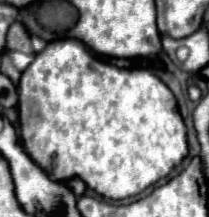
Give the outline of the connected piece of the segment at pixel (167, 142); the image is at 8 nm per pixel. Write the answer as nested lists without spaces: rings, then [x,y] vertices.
[[[64,38],[64,40],[54,40],[50,42],[42,52],[36,54],[34,62],[22,72],[22,78],[18,82],[18,94],[20,94],[20,102],[18,102],[18,112],[20,112],[20,130],[22,130],[22,140],[24,140],[24,148],[28,152],[28,156],[52,178],[58,182],[66,182],[70,178],[80,178],[86,182],[88,188],[92,188],[94,192],[98,192],[104,198],[110,200],[124,200],[130,196],[140,194],[142,190],[146,190],[148,186],[156,184],[160,178],[166,178],[186,156],[188,156],[188,132],[184,126],[184,120],[178,112],[178,102],[176,96],[172,94],[172,90],[150,70],[146,68],[116,68],[110,66],[106,62],[100,62],[98,58],[94,58],[90,54],[90,50],[74,38]]]

